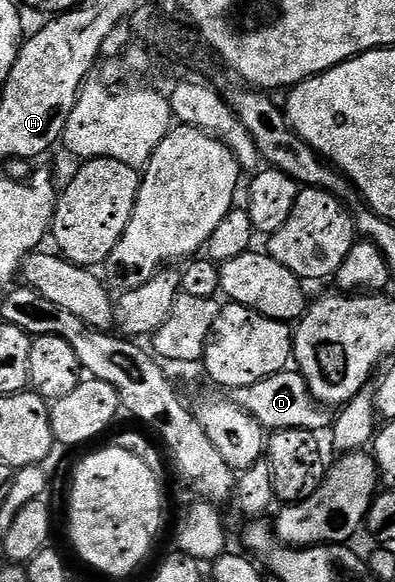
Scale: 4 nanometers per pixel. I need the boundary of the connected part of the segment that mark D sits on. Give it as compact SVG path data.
M284 370L265 378L261 382L253 382L253 386L232 388L229 399L241 406L265 430L289 430L300 428L319 434L330 429L333 423L333 412L309 390L303 375L297 370Z

